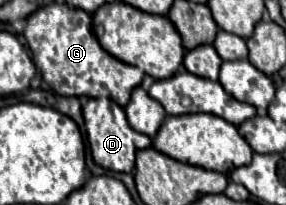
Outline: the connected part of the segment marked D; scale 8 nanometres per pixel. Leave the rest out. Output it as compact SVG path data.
M105 97L87 99L83 105L83 117L85 117L85 131L87 131L91 155L97 165L101 165L109 171L131 173L135 169L135 153L151 147L151 137L131 129L123 107L111 99L105 99Z

